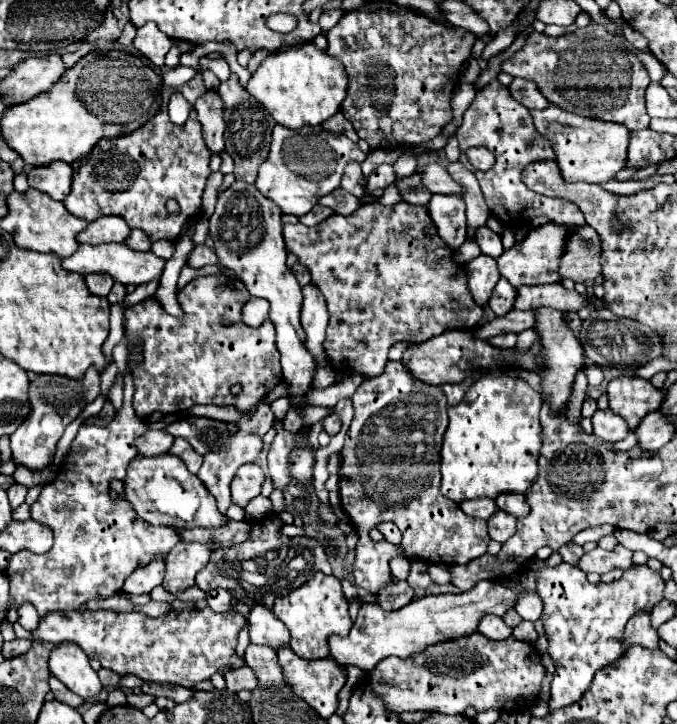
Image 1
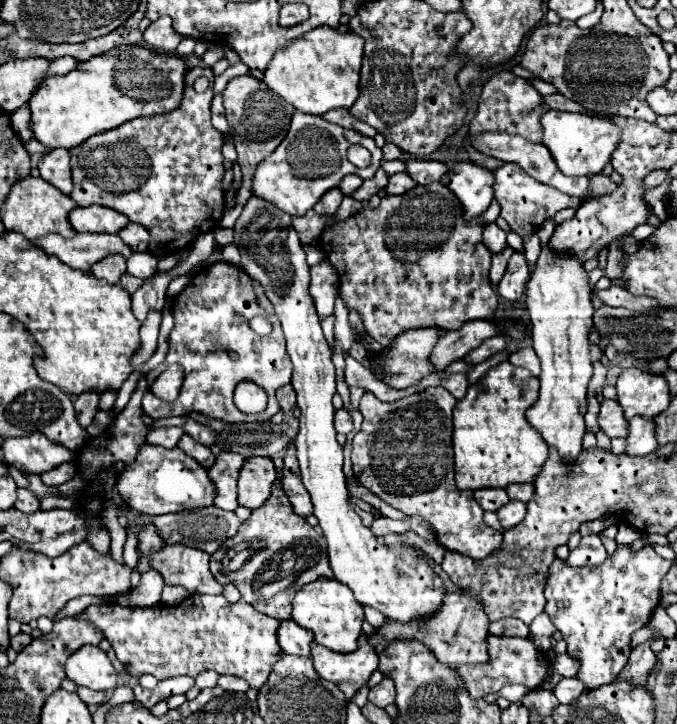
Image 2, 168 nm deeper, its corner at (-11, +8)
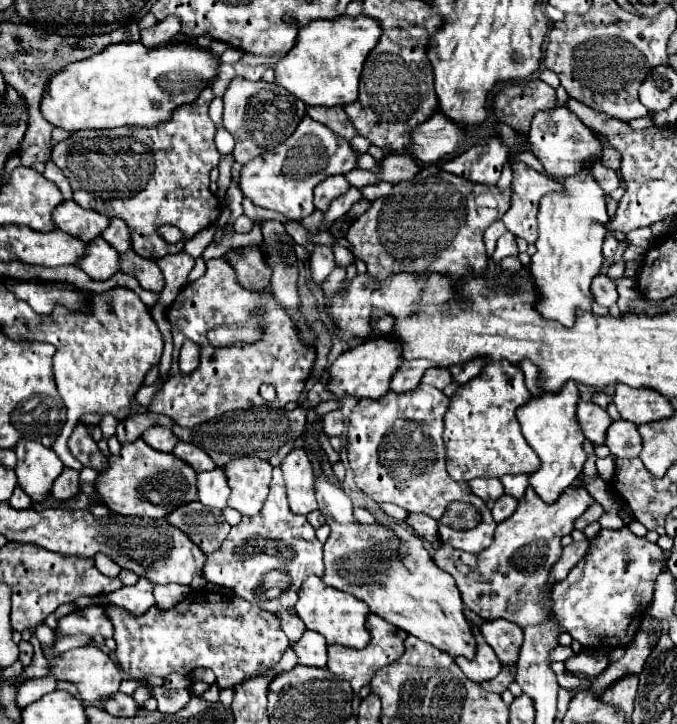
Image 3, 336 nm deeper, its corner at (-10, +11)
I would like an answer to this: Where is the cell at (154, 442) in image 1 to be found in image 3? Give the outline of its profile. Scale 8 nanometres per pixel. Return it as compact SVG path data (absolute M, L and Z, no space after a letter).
M151 427L143 433L143 441L147 445L151 445L153 449L167 453L167 451L173 451L173 447L177 443L177 435L167 427Z

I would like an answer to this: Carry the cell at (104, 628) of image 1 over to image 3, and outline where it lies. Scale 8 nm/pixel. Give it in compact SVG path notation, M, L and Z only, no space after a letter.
M191 591L179 605L171 609L151 607L143 615L127 613L115 605L105 609L115 627L117 661L131 679L145 675L167 677L169 673L189 675L195 667L209 667L217 675L221 689L235 687L249 677L273 671L289 647L289 639L275 613L219 591Z

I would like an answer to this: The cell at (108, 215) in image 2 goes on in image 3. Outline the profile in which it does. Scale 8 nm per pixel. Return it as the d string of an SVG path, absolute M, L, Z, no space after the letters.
M63 201L53 211L53 221L61 231L71 233L83 241L93 241L109 227L111 219L93 209L83 209L75 201Z

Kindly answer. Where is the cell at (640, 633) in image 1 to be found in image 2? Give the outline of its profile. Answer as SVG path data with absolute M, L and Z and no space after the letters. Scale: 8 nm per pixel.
M652 640L640 644L638 648L634 648L630 652L628 664L624 666L624 672L620 672L618 680L626 680L626 682L636 684L636 686L646 684L648 674L650 674L652 666L656 664L656 654L650 650L650 644L652 644Z

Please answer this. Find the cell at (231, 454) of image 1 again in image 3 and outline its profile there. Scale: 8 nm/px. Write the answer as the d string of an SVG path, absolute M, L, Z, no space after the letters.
M215 467L213 471L199 473L197 489L199 489L199 501L203 505L217 507L217 509L227 507L227 499L231 495L231 489L227 485L227 475L221 467Z

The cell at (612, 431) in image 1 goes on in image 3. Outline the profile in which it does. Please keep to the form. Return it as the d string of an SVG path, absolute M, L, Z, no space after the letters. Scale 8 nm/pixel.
M579 401L577 413L579 413L579 423L583 425L585 437L593 443L605 443L607 429L613 423L609 413L601 405L591 401Z

